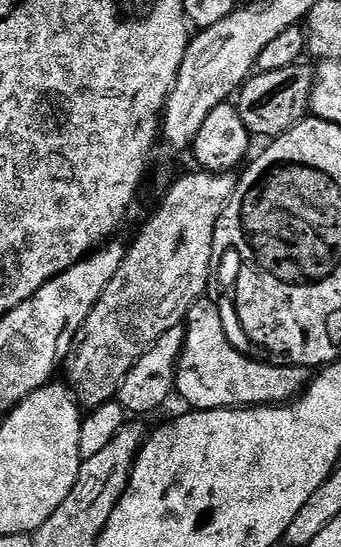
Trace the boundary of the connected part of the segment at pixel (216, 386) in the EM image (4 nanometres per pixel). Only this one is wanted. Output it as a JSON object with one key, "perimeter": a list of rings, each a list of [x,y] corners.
{"perimeter":[[[204,297],[192,305],[185,320],[185,345],[175,367],[174,394],[196,411],[270,407],[292,402],[309,382],[308,368],[262,362],[242,355],[231,344],[218,305]]]}

